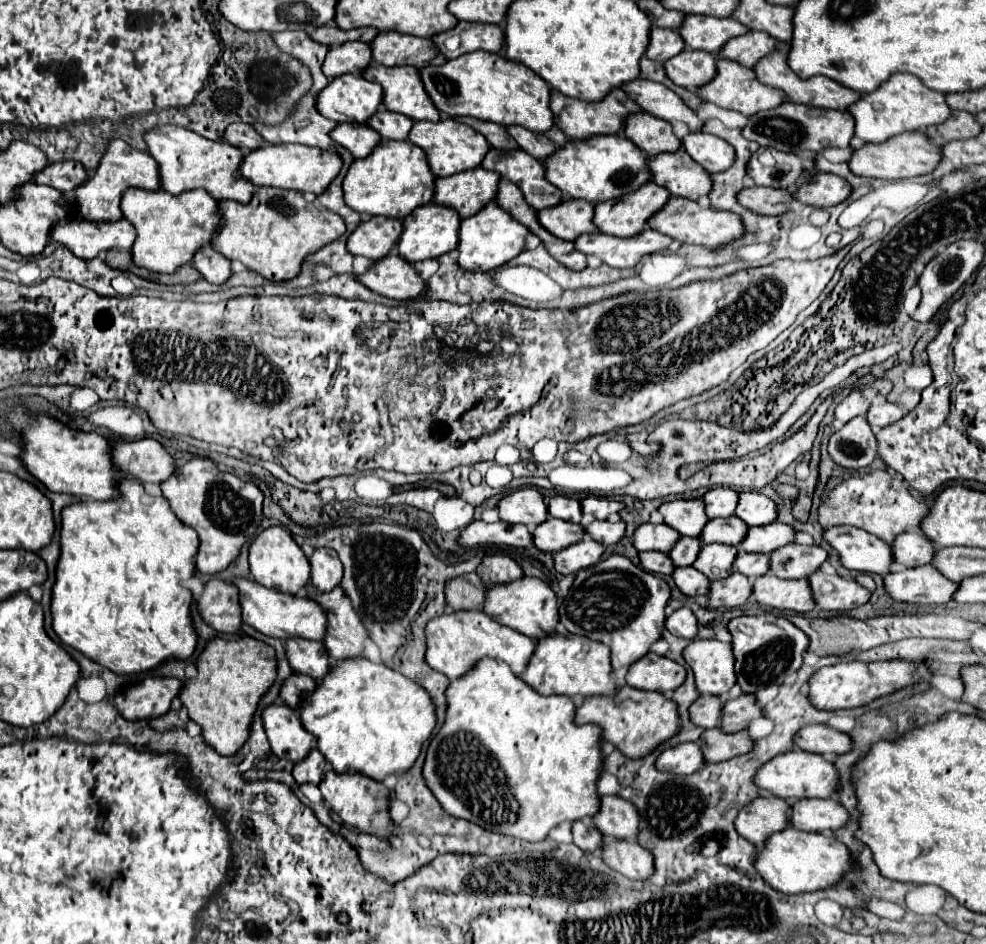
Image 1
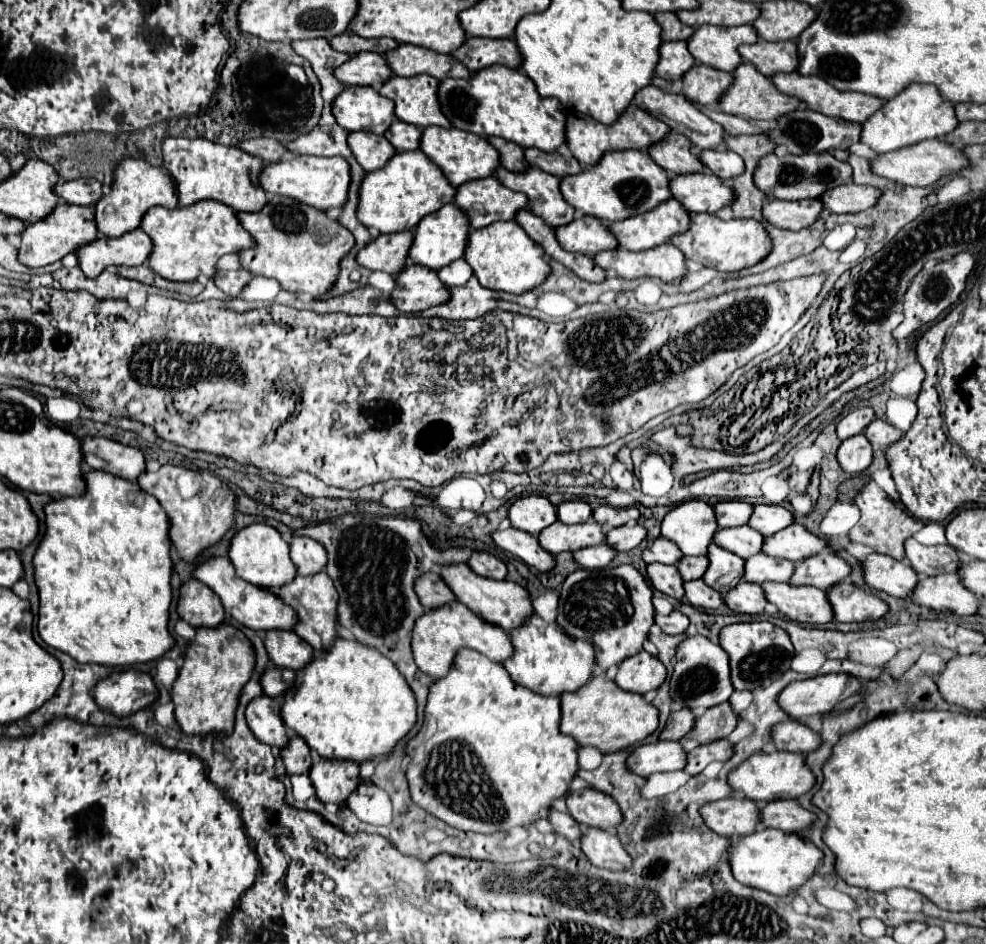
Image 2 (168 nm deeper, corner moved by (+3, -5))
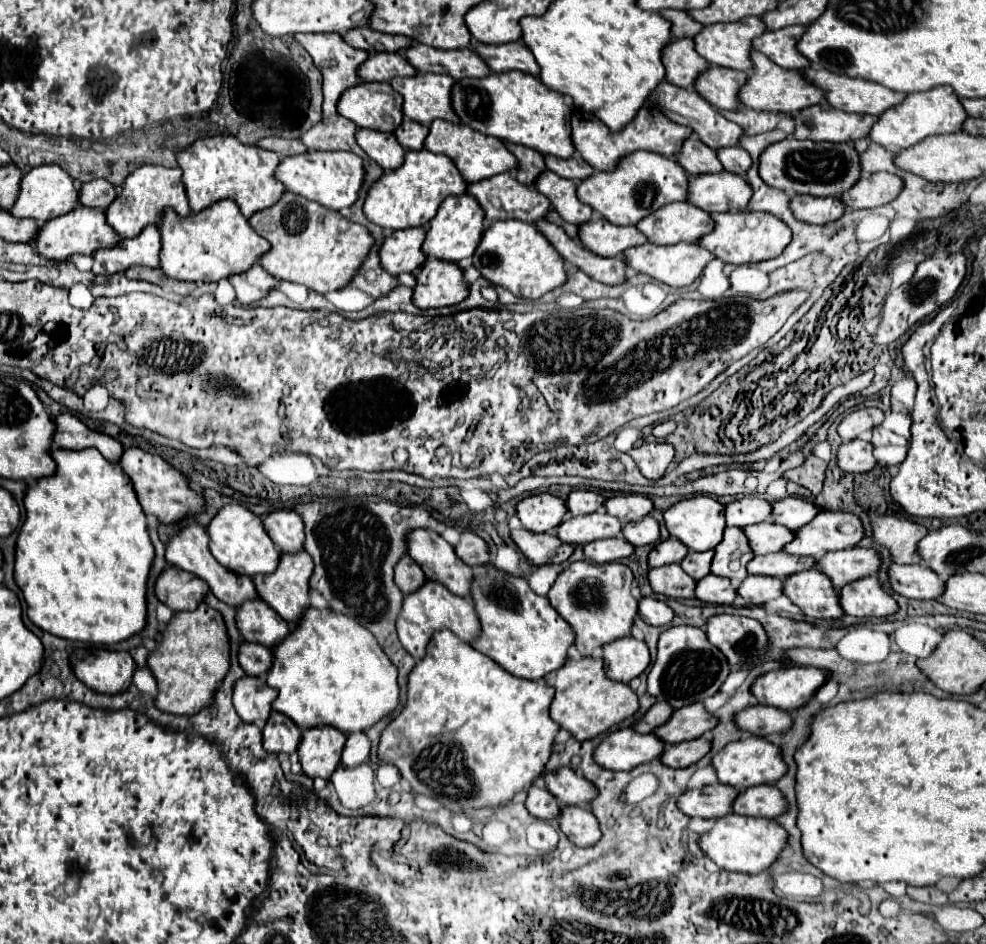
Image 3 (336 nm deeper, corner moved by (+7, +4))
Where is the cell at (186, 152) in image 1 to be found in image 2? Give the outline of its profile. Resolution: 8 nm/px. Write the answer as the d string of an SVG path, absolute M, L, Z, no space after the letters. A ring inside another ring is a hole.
M163 137L163 167L173 175L177 183L179 193L179 205L191 205L201 199L215 199L225 205L229 205L235 211L259 211L265 203L265 191L259 187L257 175L263 167L263 161L237 149L237 147L225 147L219 143L209 143L207 139L187 139L187 137Z

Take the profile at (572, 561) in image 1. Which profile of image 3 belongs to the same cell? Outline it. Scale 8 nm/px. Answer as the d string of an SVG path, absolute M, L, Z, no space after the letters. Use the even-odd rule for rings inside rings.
M621 536L617 538L607 538L607 540L595 540L583 546L585 556L591 558L597 564L605 564L605 562L617 562L623 558L633 556L635 548Z

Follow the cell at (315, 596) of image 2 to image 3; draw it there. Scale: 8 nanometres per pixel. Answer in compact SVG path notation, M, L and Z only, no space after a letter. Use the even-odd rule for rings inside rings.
M299 550L297 554L281 554L279 566L273 570L273 574L257 574L253 576L253 584L257 586L259 598L263 598L283 620L289 624L295 624L297 618L309 608L309 578L313 574L313 558L305 554L305 550Z

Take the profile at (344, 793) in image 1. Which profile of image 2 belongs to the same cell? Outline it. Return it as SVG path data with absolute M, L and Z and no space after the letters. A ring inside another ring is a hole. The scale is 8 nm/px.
M315 759L309 777L315 787L315 795L323 803L335 803L337 807L345 807L345 799L357 789L359 765L353 761L327 761Z

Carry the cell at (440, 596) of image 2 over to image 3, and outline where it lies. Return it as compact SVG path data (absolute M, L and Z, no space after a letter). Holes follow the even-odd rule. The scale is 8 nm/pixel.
M409 556L401 558L393 570L395 570L393 572L395 574L395 584L399 586L399 590L403 594L411 594L421 584L425 584L425 574L421 572L421 568Z

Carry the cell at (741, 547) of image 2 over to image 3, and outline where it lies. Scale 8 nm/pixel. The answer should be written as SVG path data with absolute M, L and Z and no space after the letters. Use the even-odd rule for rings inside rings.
M759 522L753 526L745 526L743 530L749 538L753 552L759 556L781 552L785 548L785 544L789 544L795 538L795 532L791 532L789 528L779 526L775 522Z

